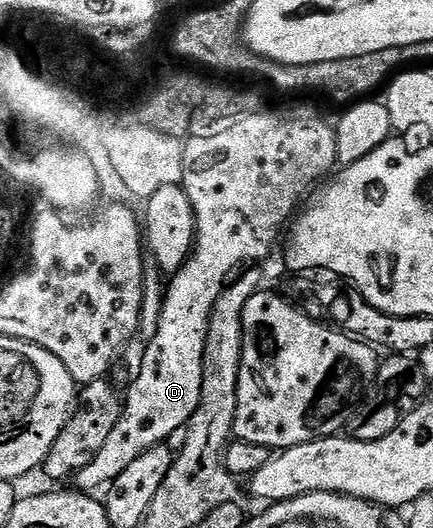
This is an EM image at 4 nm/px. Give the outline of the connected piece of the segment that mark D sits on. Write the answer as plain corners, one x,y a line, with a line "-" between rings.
289,108
286,112
266,110
236,117
220,126
222,128
209,128
198,136
190,135
184,141
180,185
187,198
191,198
191,210
195,210
197,233
193,236
193,251
185,265
172,273
170,280
173,281
170,284
168,281
164,289
159,330
155,330
155,338
151,338
151,346
147,346
147,354
143,354
143,366
139,366
136,376
128,381
129,393
124,393
121,417
119,422
115,422
115,430
111,430
107,442
103,442
103,450
99,450
99,454
95,454
95,458
77,472
76,487
86,494
96,493
96,488
104,489
112,484
123,470
127,470
127,466
131,466
131,462
135,462
135,458
139,458
139,454
147,454
147,450
164,445
168,436
175,435
177,431
178,435
188,425
195,410
199,410
203,394
207,326
211,310
215,310
215,302
219,302
219,294
223,294
225,287
242,269
257,266
260,260
272,254
281,231
283,236
303,201
334,171
337,164
334,125
317,116
313,108

